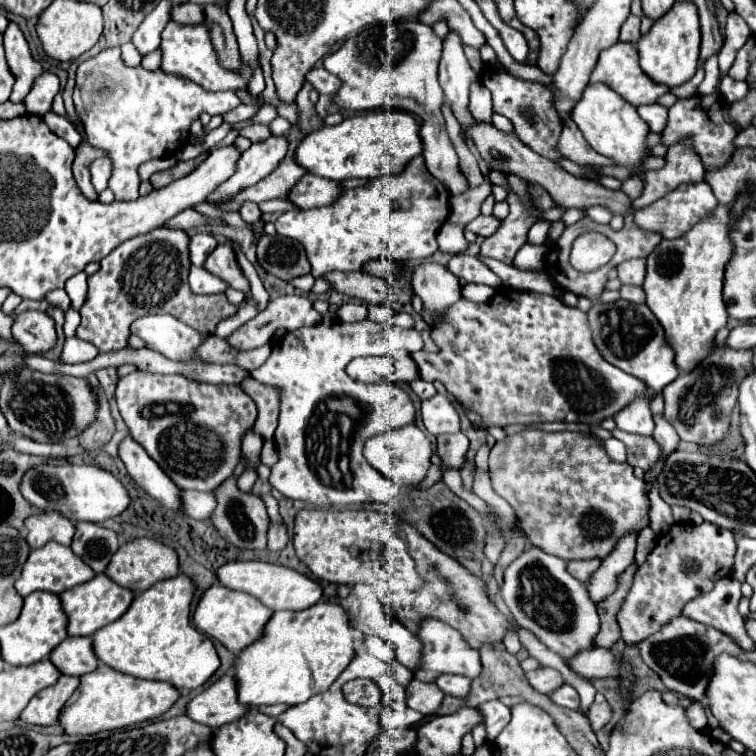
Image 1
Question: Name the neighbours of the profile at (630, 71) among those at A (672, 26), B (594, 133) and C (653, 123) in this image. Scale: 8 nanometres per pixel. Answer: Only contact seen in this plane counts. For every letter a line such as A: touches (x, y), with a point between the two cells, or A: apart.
A: touches (644, 71)
B: touches (615, 91)
C: touches (646, 104)

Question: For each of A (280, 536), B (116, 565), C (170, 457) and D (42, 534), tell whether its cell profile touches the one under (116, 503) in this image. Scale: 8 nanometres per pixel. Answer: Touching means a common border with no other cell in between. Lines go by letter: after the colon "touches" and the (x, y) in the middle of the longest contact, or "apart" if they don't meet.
A: apart
B: apart
C: apart
D: touches (60, 512)

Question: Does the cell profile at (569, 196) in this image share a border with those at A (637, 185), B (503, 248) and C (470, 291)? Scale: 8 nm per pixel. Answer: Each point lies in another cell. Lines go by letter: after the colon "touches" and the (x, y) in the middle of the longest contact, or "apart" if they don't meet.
A: touches (625, 195)
B: touches (517, 176)
C: apart

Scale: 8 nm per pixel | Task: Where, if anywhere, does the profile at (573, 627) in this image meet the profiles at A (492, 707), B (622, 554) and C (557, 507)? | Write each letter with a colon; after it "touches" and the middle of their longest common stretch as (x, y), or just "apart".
A: apart
B: touches (589, 596)
C: touches (547, 552)

